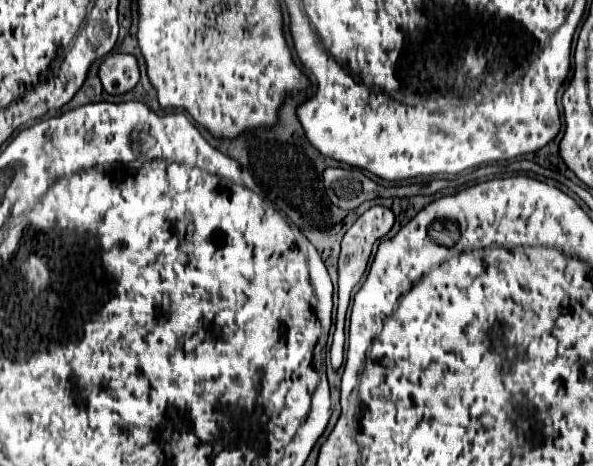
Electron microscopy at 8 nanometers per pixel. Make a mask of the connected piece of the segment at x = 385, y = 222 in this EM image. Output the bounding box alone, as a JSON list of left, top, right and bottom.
[330,205,394,369]

